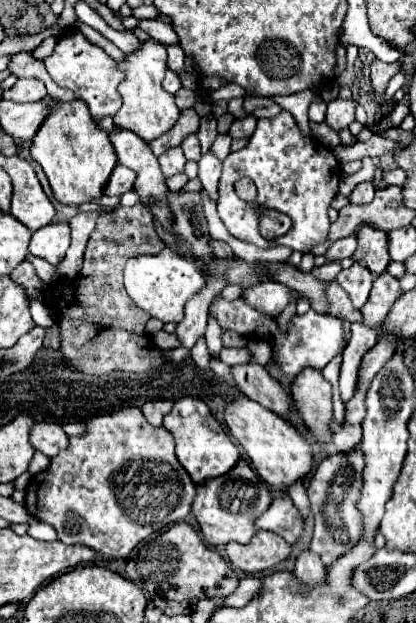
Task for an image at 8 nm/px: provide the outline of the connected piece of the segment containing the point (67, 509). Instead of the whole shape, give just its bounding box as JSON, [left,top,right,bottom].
[25,408,195,558]

